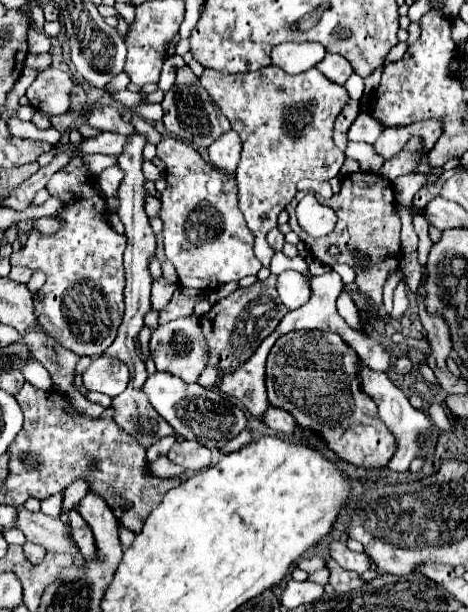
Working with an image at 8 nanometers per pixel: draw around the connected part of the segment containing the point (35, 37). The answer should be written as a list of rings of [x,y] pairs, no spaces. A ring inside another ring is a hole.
[[[28,28],[28,50],[32,54],[44,54],[50,50],[50,38],[46,34],[40,34],[36,28]]]

